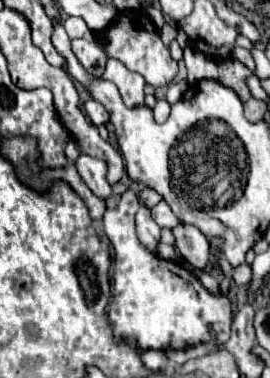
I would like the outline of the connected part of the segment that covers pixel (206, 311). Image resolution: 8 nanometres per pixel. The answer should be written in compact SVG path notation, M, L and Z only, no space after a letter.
M126 191L116 207L106 209L104 213L104 231L114 245L114 291L112 291L112 303L108 309L108 317L112 321L116 339L124 339L132 345L138 345L140 349L184 349L188 345L198 345L202 341L208 341L208 327L212 325L218 335L218 343L226 343L230 337L230 325L232 325L232 307L226 295L214 295L210 293L200 279L188 271L178 261L166 261L154 255L150 249L146 249L134 227L134 215L140 207L136 191Z

